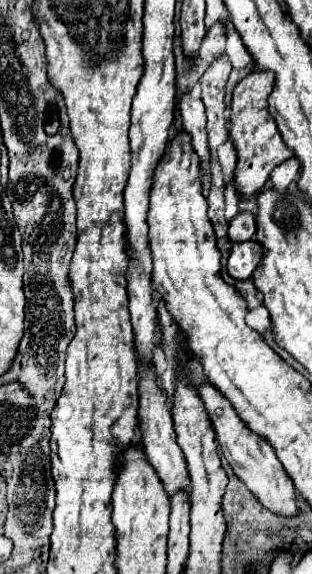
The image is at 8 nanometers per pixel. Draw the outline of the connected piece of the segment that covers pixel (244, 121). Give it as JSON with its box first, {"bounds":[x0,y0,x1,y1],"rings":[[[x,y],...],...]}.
{"bounds":[229,70,293,200],"rings":[[[255,70],[247,78],[243,78],[233,92],[231,130],[229,130],[229,138],[233,142],[233,148],[237,150],[237,166],[235,166],[233,182],[237,194],[243,200],[251,198],[255,192],[261,192],[265,182],[269,180],[271,170],[293,156],[293,152],[281,140],[275,118],[267,110],[267,96],[271,88],[273,88],[273,74]]]}

